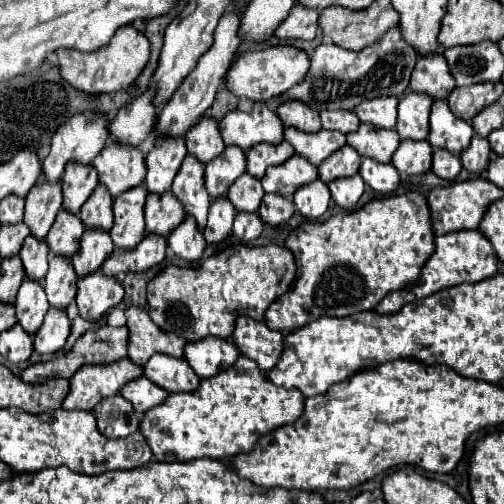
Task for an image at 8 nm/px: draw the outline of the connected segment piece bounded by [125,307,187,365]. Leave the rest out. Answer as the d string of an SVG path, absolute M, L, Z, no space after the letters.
M129 307L125 311L129 327L129 359L137 365L145 365L155 353L165 353L171 357L183 357L187 341L161 331L145 309Z

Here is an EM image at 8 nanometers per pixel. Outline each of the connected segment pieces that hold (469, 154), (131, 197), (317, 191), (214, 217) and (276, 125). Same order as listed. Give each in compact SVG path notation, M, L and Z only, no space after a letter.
M475 135L471 139L471 145L469 149L461 155L461 163L467 171L471 173L481 173L487 169L487 163L489 163L489 155L491 155L491 147L487 143L487 139Z
M141 183L115 199L113 203L115 225L109 231L109 235L117 249L127 249L127 251L135 249L145 237L145 221L143 221L145 197L147 197L147 187Z
M319 179L299 187L293 199L295 209L307 219L319 219L329 209L329 201L331 201L329 187Z
M227 197L215 199L215 201L211 203L211 209L209 209L207 227L205 227L205 231L203 231L205 241L207 241L209 245L223 243L223 241L231 235L231 227L233 227L235 215L237 215L237 211L235 211L235 207L231 207L231 203L229 203Z
M257 103L253 113L231 111L221 123L219 131L225 145L237 145L243 151L249 151L253 145L271 143L277 145L283 141L283 123L267 103Z

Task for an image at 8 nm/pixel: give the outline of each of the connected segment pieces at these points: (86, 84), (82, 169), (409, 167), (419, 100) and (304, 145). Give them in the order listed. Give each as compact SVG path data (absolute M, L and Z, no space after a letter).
M127 25L127 27L121 27L113 35L109 45L105 45L97 51L83 53L83 51L75 51L75 49L59 49L57 55L59 55L61 75L73 87L77 87L85 93L117 93L117 91L127 91L137 81L143 67L147 65L149 39L145 37L145 33Z
M71 161L65 167L61 185L63 185L63 209L73 215L79 215L81 205L89 199L93 189L99 185L97 171L93 165L81 165Z
M401 141L393 155L393 167L405 175L423 175L431 169L433 147L427 141Z
M407 93L399 101L399 119L395 129L401 139L427 139L431 105L433 99L419 93Z
M295 127L285 129L285 141L289 141L299 155L303 155L311 165L319 167L329 155L339 151L345 145L345 135L339 131L305 133Z

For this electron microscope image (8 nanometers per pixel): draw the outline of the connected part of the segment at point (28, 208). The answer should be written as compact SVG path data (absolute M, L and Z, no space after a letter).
M39 181L25 197L25 223L31 229L31 235L43 241L59 211L61 211L59 183L51 185Z

